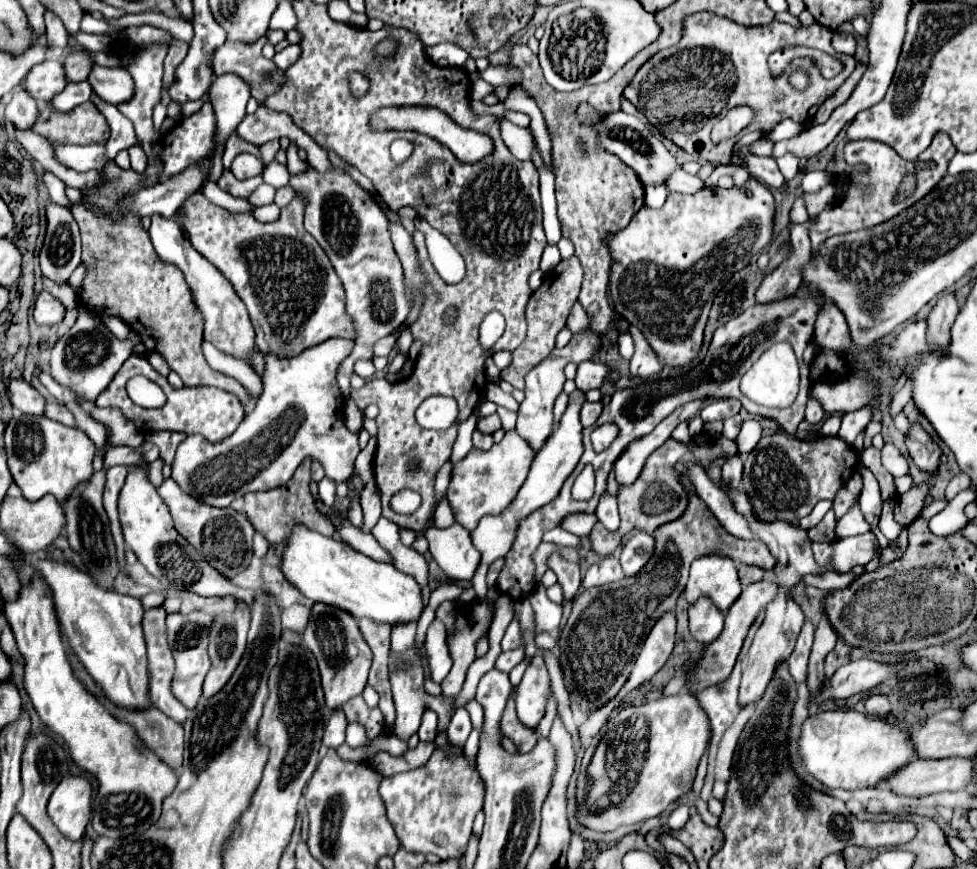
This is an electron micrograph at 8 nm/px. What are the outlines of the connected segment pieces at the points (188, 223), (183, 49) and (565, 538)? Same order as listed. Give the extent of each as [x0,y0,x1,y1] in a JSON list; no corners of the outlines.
[[180,188,354,358],[164,40,188,88],[543,526,582,550]]

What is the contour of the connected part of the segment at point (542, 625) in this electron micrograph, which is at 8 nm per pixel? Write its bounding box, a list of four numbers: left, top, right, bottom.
[528,584,562,632]

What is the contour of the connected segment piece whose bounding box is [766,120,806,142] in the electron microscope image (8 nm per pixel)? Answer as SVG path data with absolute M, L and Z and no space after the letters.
M784 120L784 122L780 122L780 124L774 128L774 132L772 132L770 136L766 136L766 138L770 138L772 142L778 142L778 140L782 140L782 138L794 138L794 136L802 134L804 130L806 130L806 124L796 124L796 122L792 122L792 120Z

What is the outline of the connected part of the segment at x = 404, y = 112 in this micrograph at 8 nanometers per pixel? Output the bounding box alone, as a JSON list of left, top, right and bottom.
[372,108,494,162]

